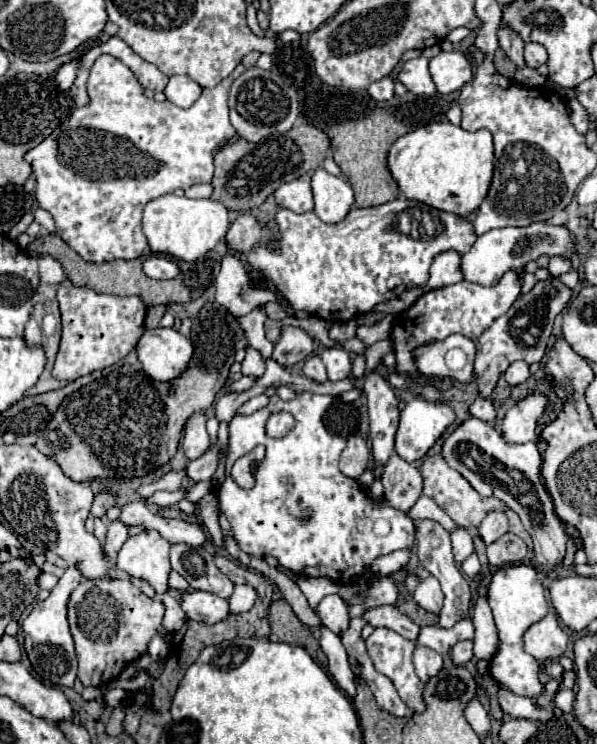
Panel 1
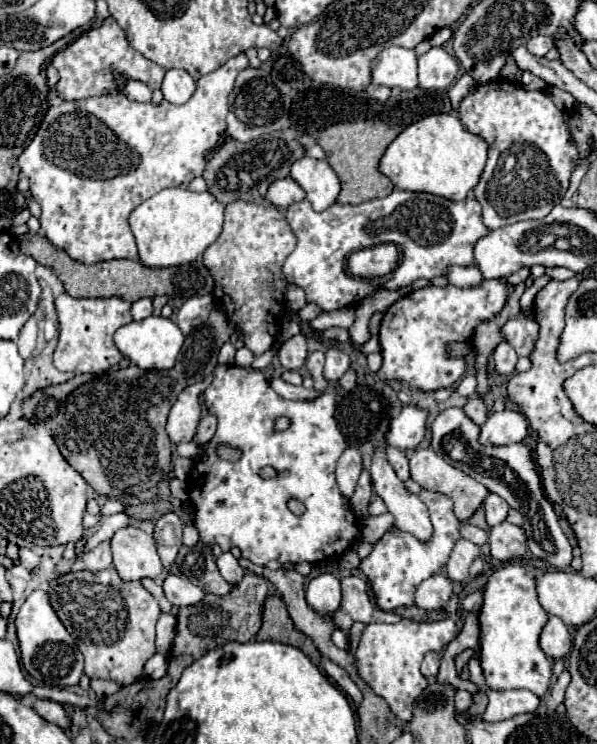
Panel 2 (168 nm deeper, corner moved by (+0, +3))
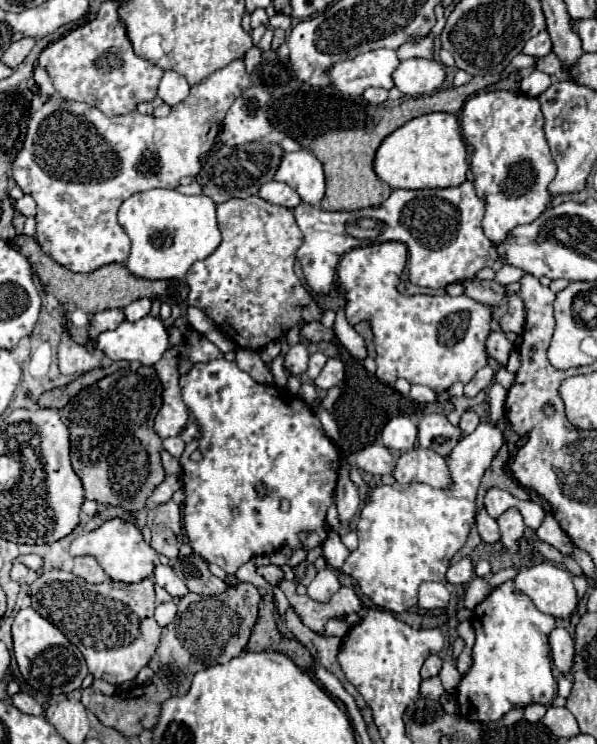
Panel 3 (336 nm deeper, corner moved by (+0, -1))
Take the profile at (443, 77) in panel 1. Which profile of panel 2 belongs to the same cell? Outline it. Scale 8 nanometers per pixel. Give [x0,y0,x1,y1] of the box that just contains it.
[419,47,459,91]

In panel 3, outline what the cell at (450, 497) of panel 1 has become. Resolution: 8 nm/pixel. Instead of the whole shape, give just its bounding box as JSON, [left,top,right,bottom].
[393,447,451,489]

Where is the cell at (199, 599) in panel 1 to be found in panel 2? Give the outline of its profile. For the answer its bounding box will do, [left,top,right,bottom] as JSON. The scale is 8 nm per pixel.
[163,573,207,607]

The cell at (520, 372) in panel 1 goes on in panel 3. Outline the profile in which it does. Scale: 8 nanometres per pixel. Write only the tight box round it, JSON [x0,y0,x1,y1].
[487,329,511,365]

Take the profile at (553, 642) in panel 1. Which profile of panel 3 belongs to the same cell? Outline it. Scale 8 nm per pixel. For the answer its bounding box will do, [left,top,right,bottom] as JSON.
[549,627,575,673]

